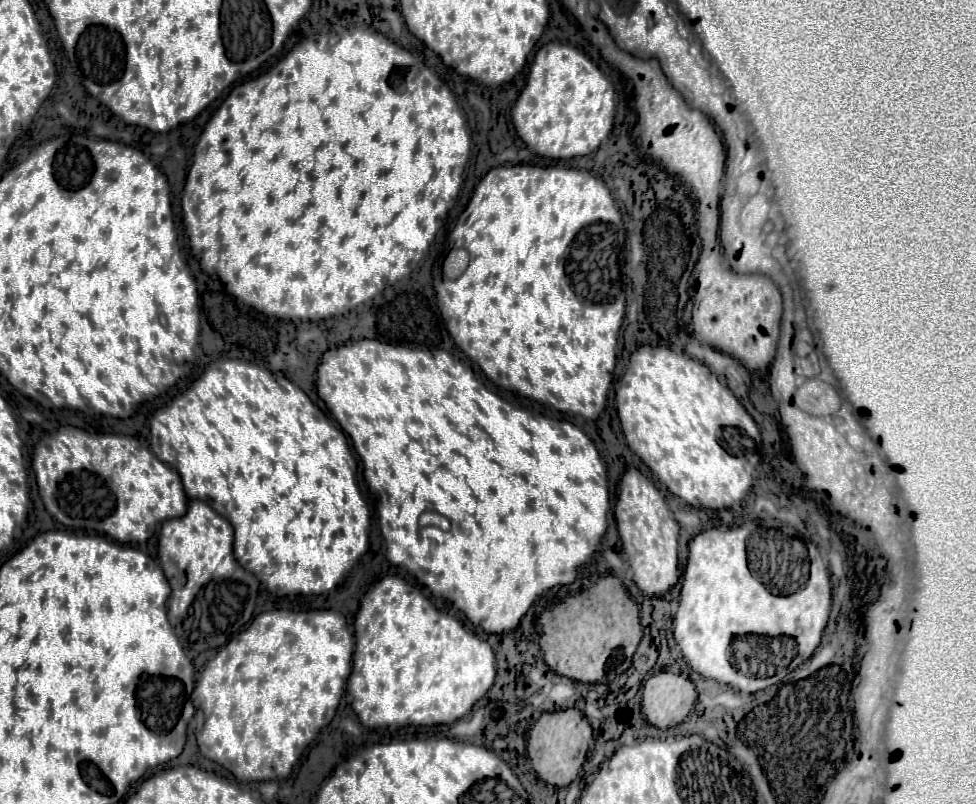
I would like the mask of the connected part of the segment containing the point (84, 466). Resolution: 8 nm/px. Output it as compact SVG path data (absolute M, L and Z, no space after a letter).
M65 426L57 432L45 434L37 442L33 452L33 470L47 512L73 532L91 534L93 530L95 534L109 536L121 544L147 542L161 522L179 518L187 512L187 496L179 474L153 456L151 450L141 446L133 436L102 432L89 434L82 429Z

